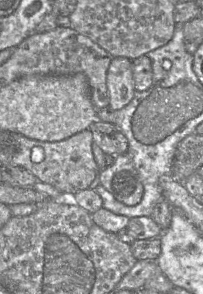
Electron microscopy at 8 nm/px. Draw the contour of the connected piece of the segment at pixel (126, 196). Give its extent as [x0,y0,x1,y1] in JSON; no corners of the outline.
[100,152,144,206]

